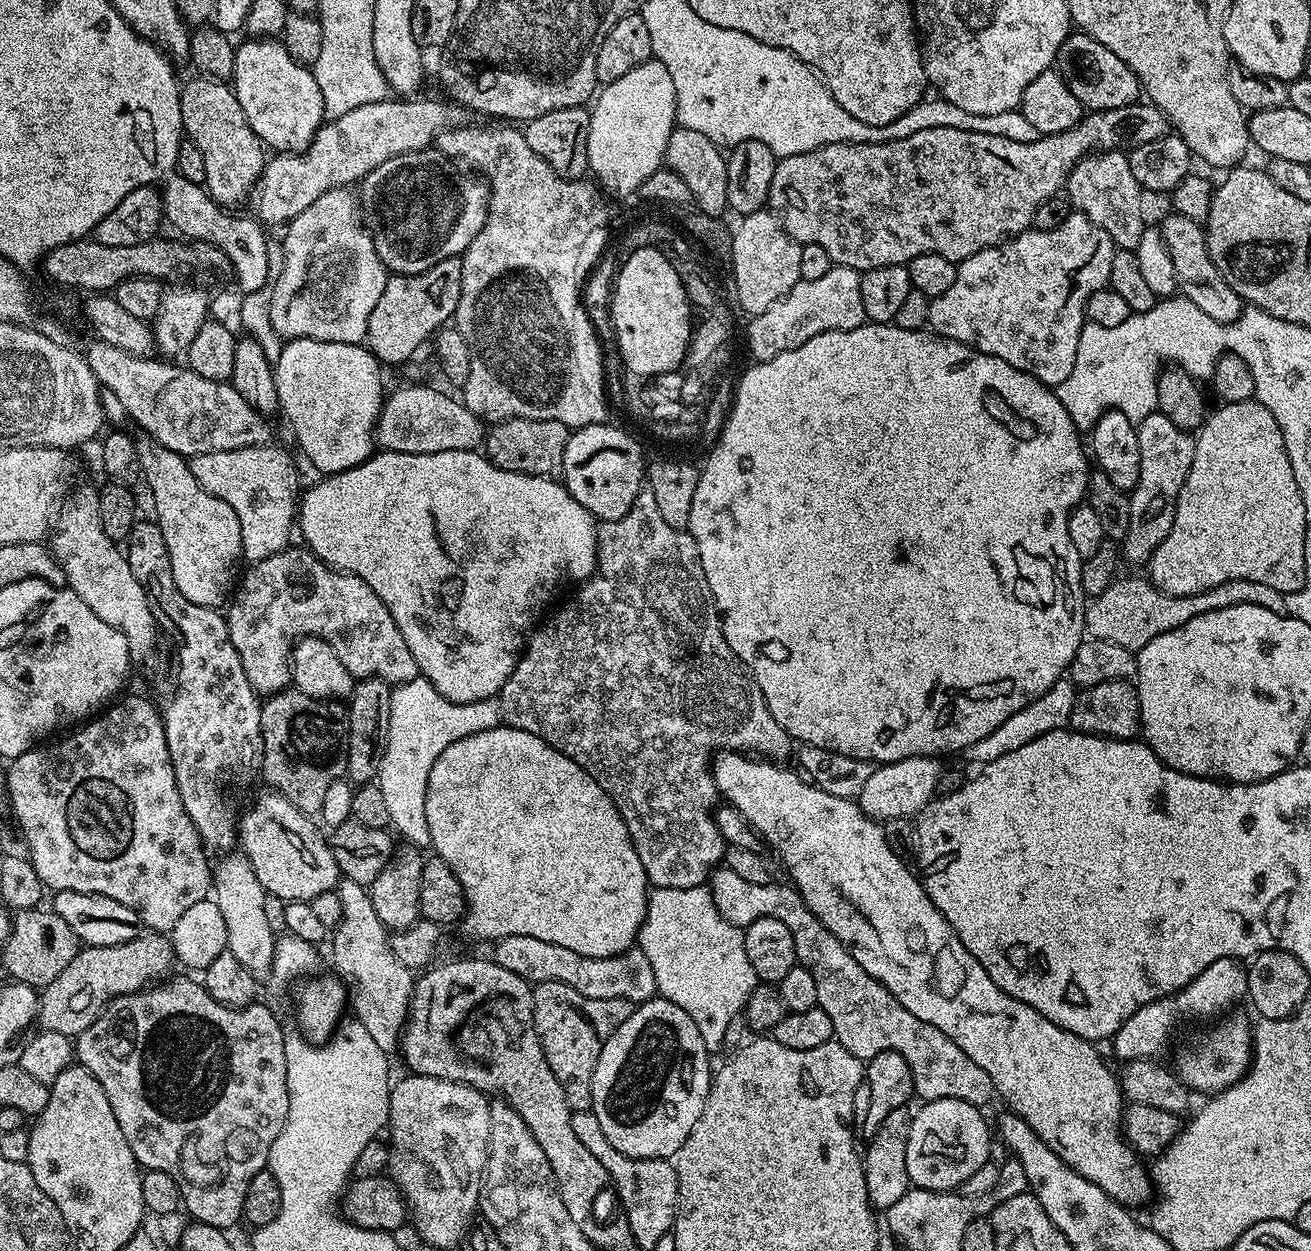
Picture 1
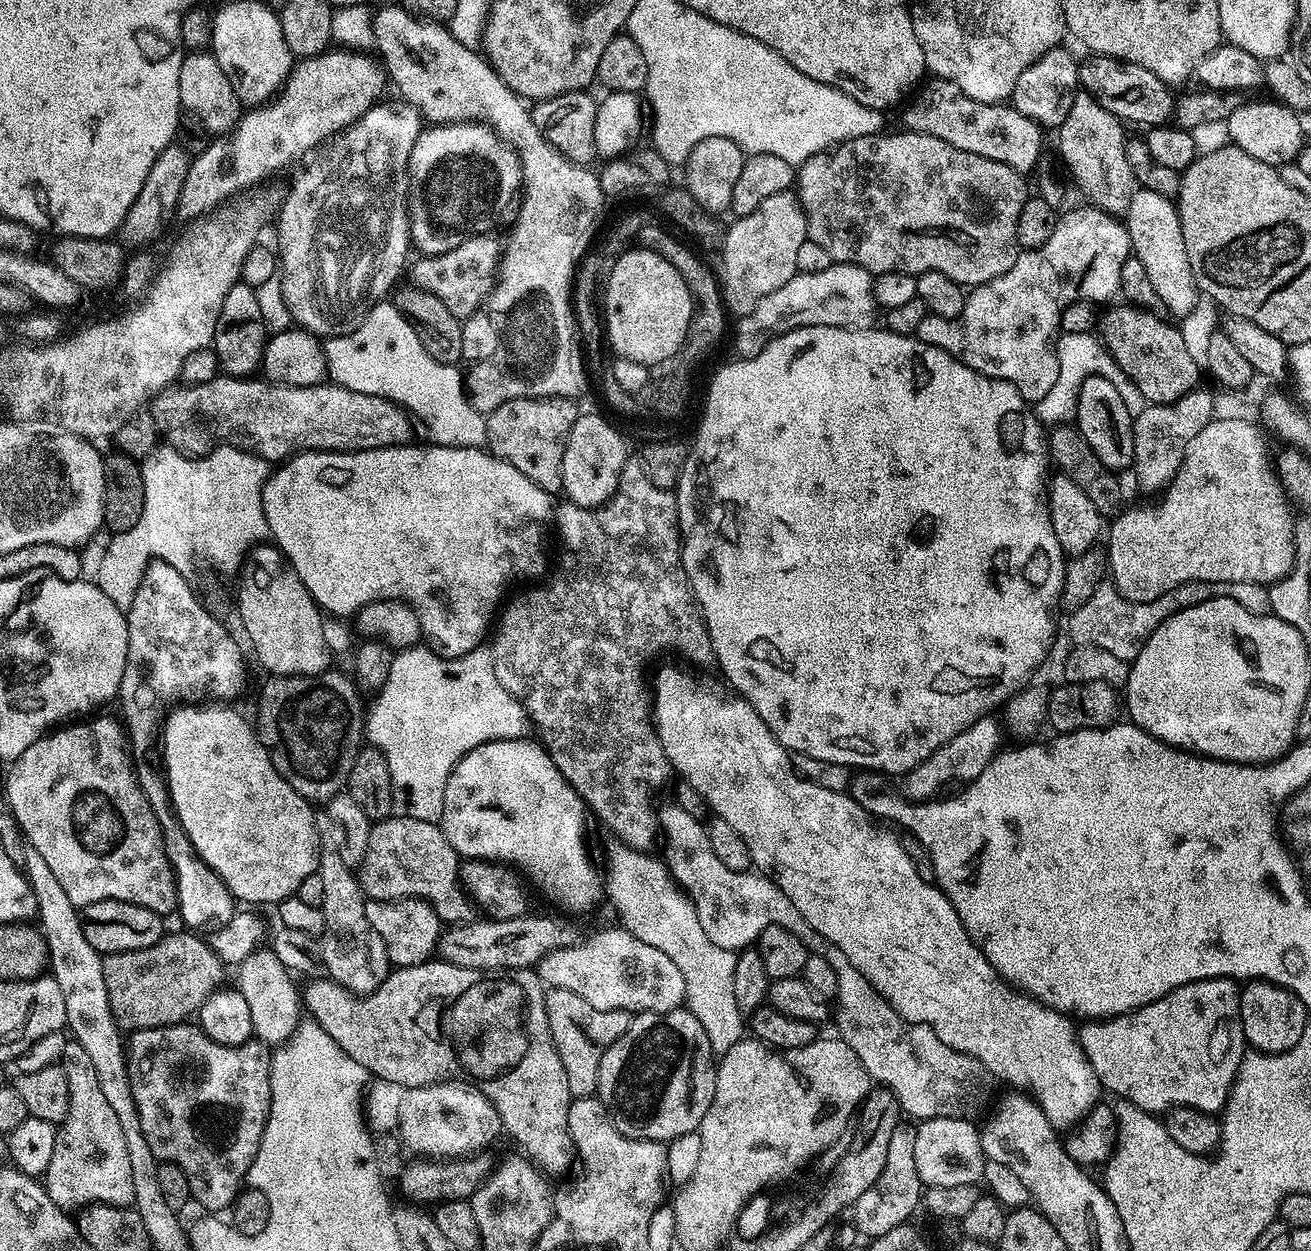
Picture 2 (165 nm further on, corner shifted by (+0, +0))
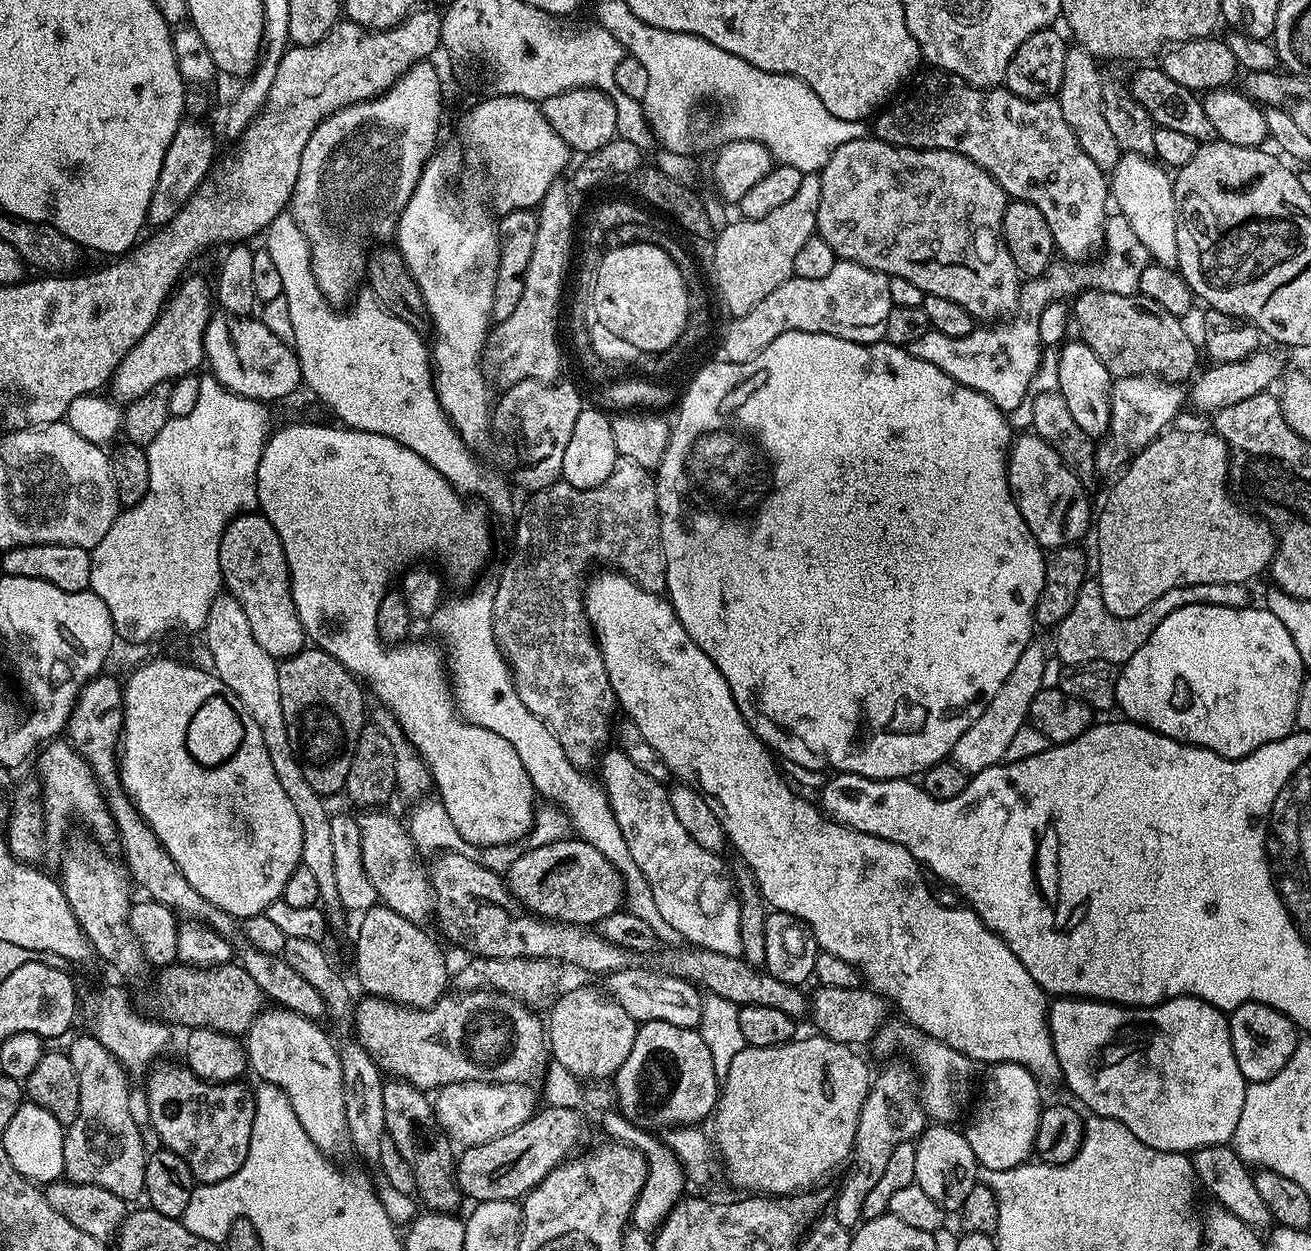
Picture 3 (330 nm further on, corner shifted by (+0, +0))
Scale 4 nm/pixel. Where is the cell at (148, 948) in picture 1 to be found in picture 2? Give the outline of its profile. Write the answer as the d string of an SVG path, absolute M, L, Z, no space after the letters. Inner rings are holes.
M183 930L184 932L176 932L173 934L165 934L161 940L154 942L154 946L146 946L138 950L126 950L125 952L110 952L103 957L103 966L105 974L106 994L109 998L109 1008L112 1011L112 1016L115 1020L117 1027L120 1030L126 1030L129 1033L141 1032L144 1028L164 1028L168 1024L183 1024L189 1018L195 1017L200 1011L200 1007L206 1002L206 998L211 992L221 987L222 981L220 980L226 972L226 966L223 962L216 957L211 945L204 939L199 940L199 935L193 934L191 931Z

